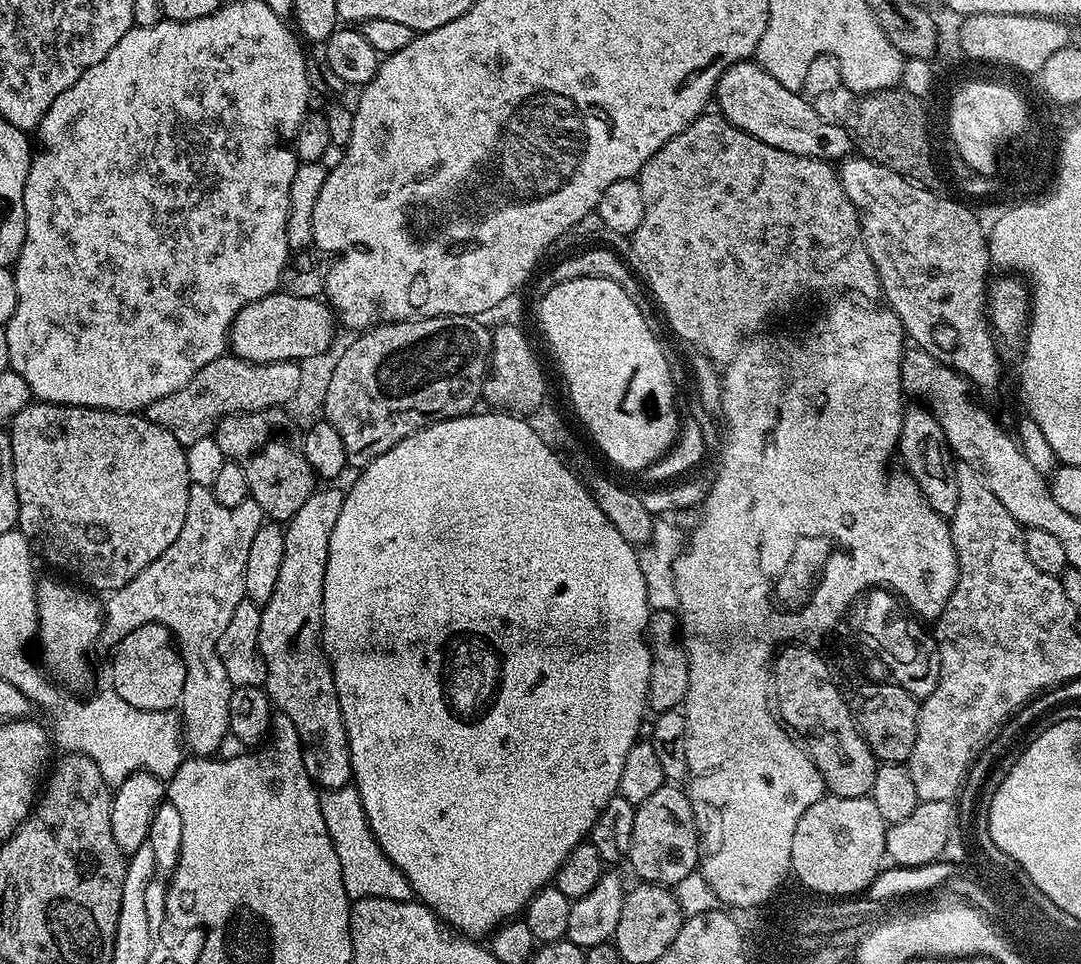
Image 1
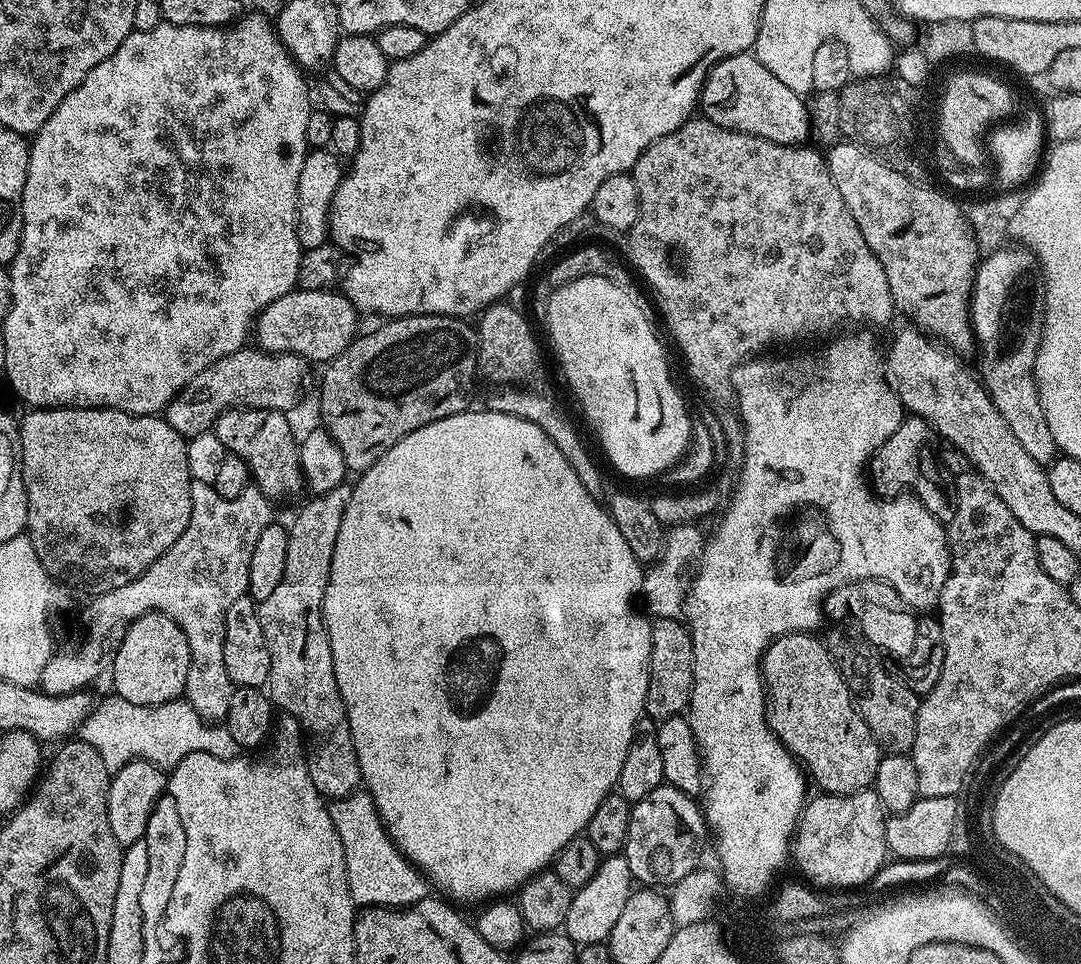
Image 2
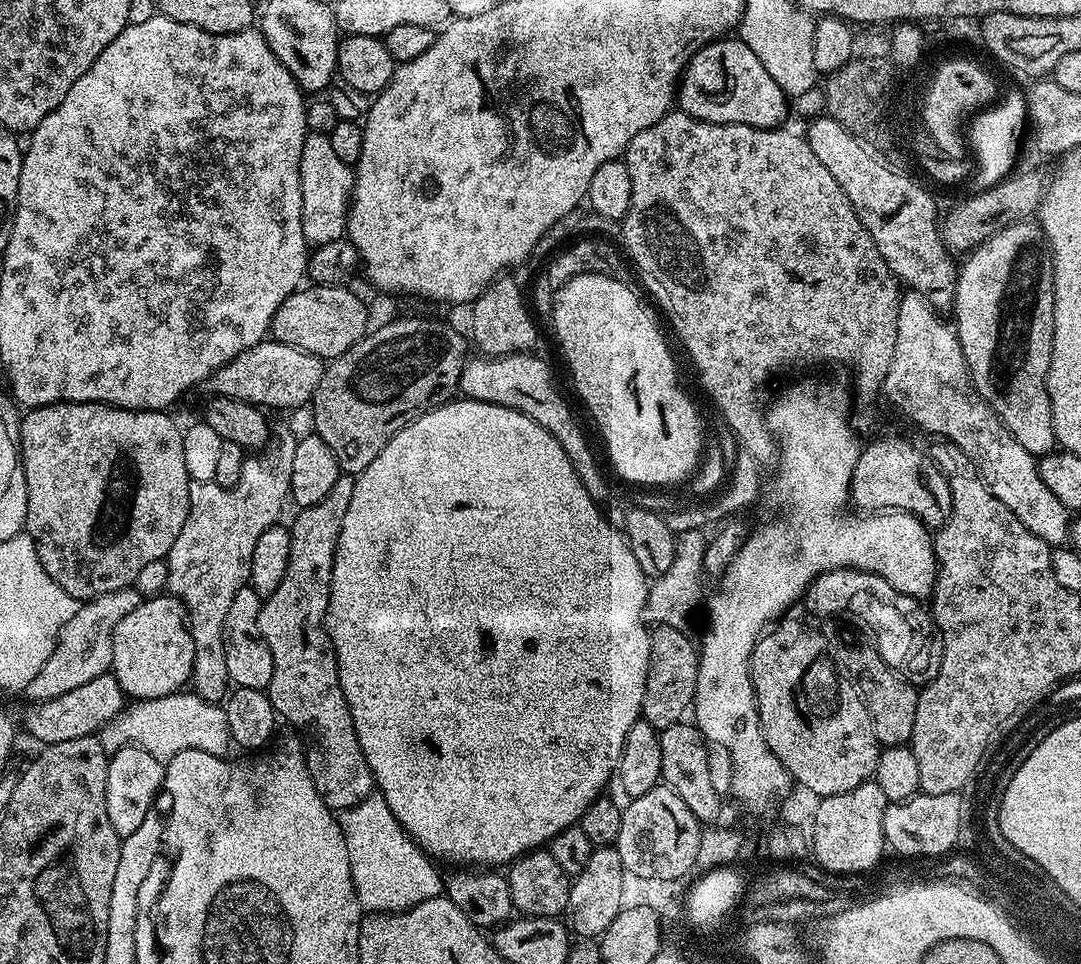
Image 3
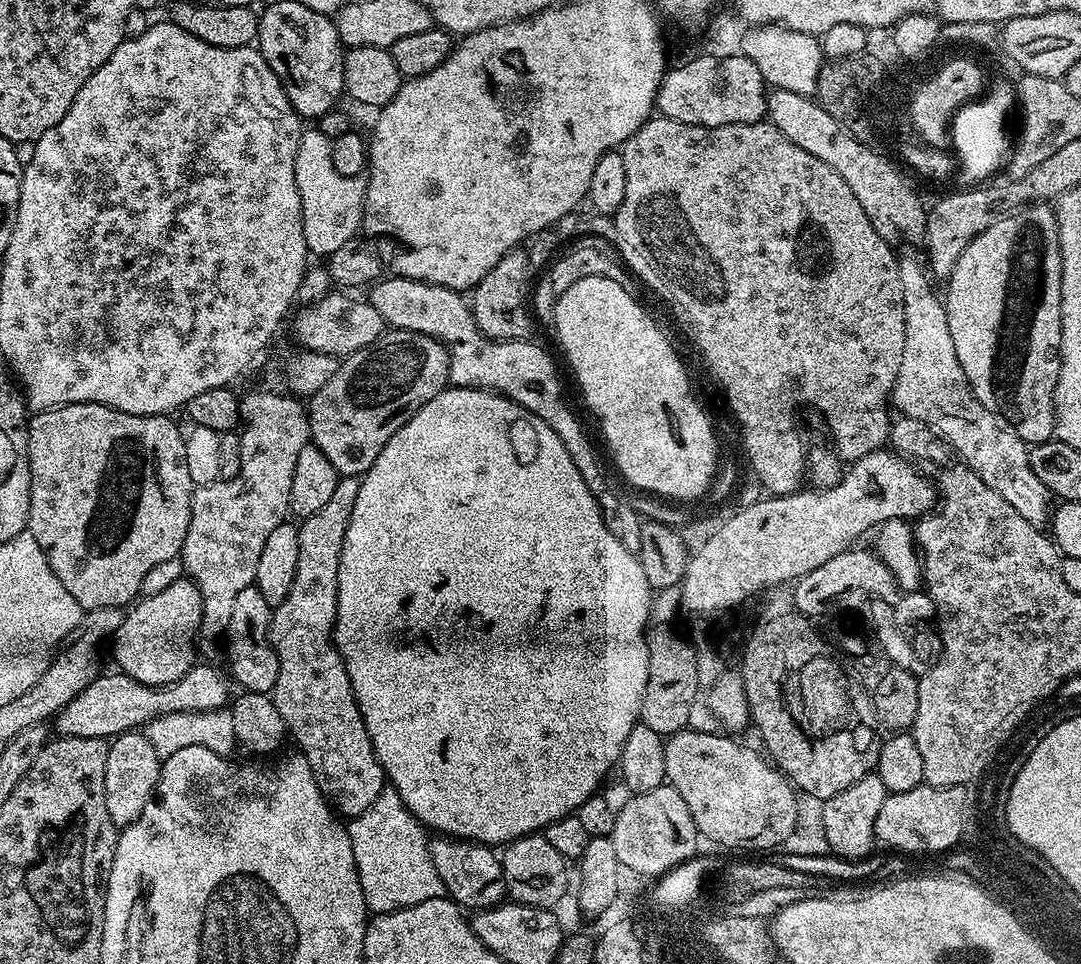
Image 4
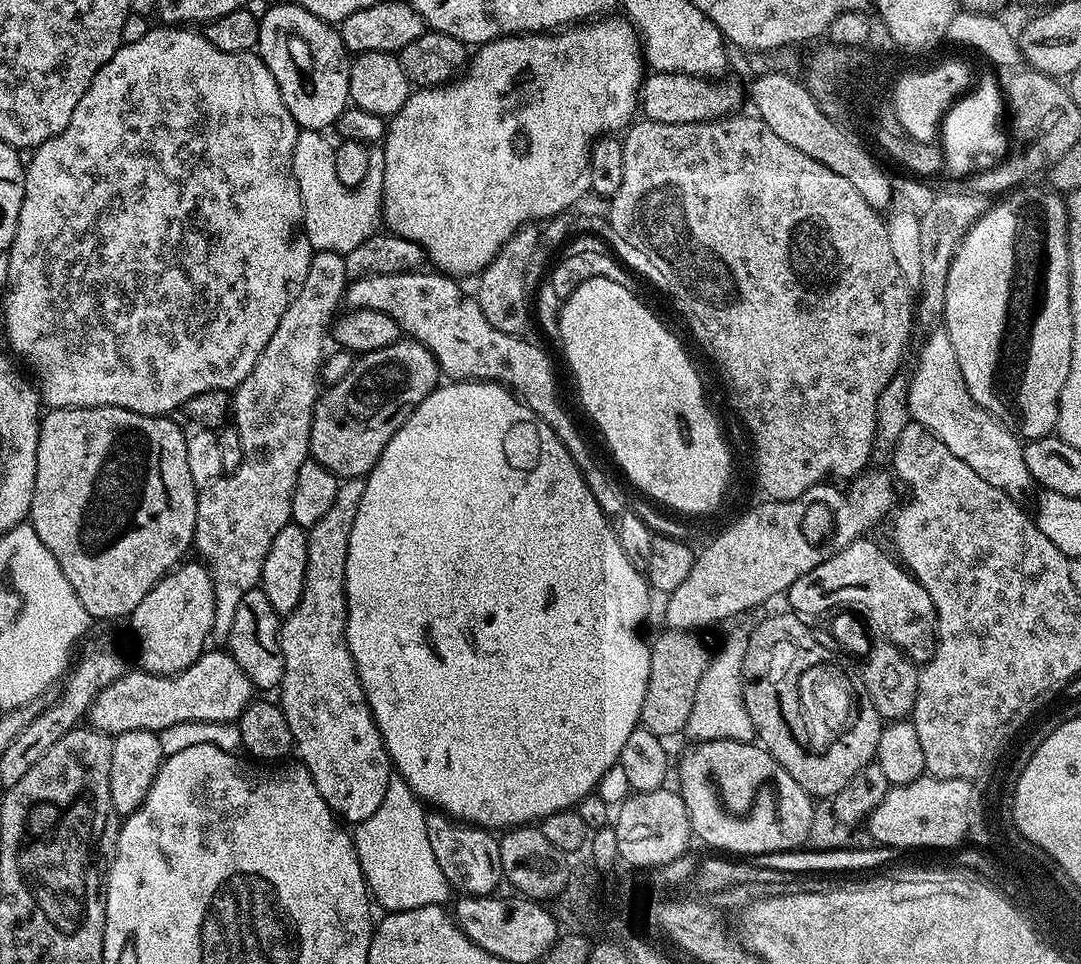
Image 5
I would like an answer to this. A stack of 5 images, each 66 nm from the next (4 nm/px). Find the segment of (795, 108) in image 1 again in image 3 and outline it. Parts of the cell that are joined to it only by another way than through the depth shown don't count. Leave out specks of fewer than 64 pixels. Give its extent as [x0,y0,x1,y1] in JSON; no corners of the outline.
[678,50,789,129]

